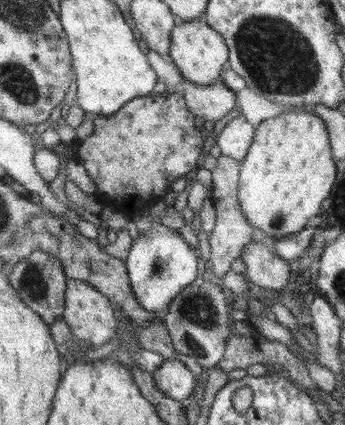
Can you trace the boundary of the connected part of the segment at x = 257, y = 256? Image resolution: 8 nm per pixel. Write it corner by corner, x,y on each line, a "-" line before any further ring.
262,242
247,243
241,260
246,264
244,278
249,286
259,286
271,293
282,290
290,279
290,266
285,259
270,252

